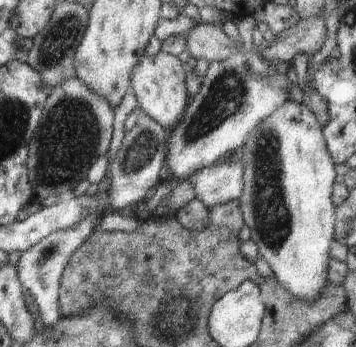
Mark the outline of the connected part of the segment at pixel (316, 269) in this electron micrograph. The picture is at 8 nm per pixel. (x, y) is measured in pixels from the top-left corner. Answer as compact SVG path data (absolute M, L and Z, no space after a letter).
M287 98L283 104L279 104L273 114L269 114L259 126L253 128L253 132L247 136L243 146L239 148L238 157L243 162L244 174L243 174L243 192L239 198L239 210L241 210L241 216L243 216L243 222L250 230L250 239L257 244L258 256L263 258L269 268L273 271L273 274L279 284L293 296L297 298L299 302L315 302L323 290L323 286L327 284L327 270L329 270L329 250L331 250L331 242L335 239L335 220L336 212L335 206L331 201L331 192L333 192L333 184L340 180L340 177L335 173L335 164L332 161L331 155L328 152L327 145L325 144L323 130L315 114L311 111L310 107L305 106L302 103L295 102Z

